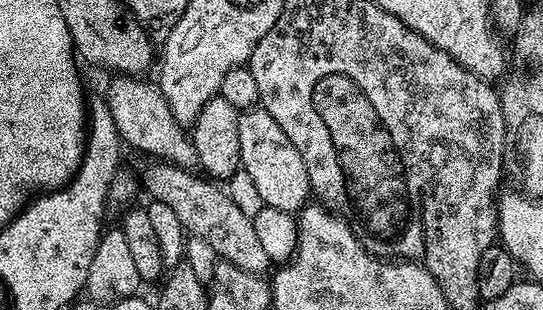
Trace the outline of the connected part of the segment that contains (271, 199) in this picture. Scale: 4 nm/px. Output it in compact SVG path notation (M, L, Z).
M253 107L241 112L238 119L238 143L240 144L240 163L254 179L265 205L283 213L299 214L309 204L312 185L306 175L306 163L298 155L298 147L290 143L286 131L274 123L274 119L263 107Z

